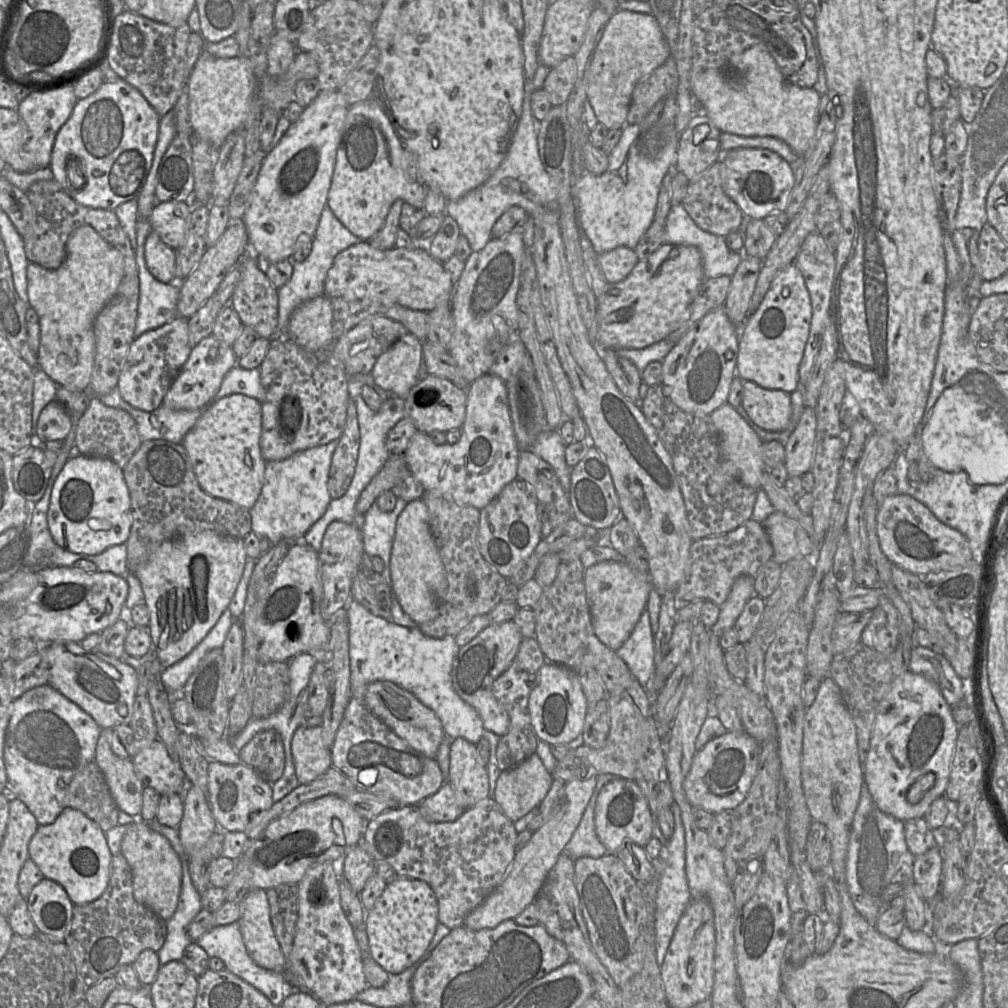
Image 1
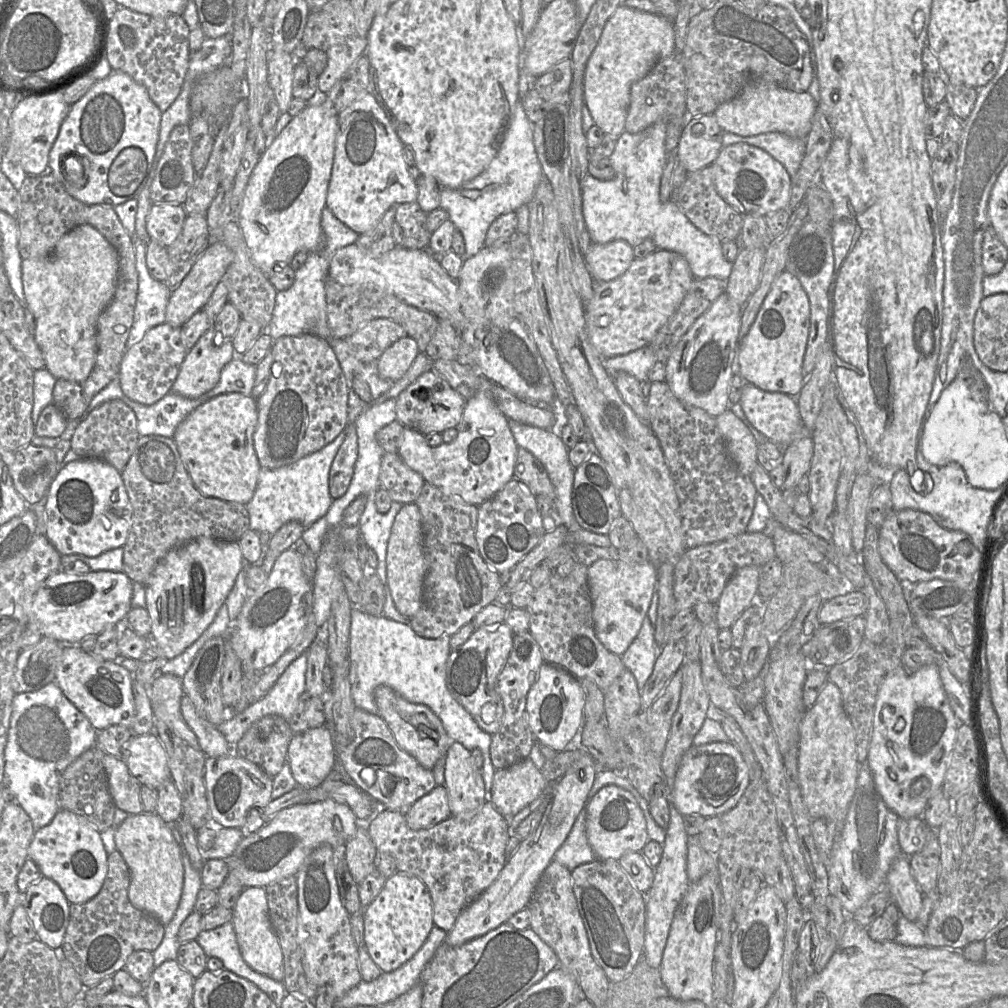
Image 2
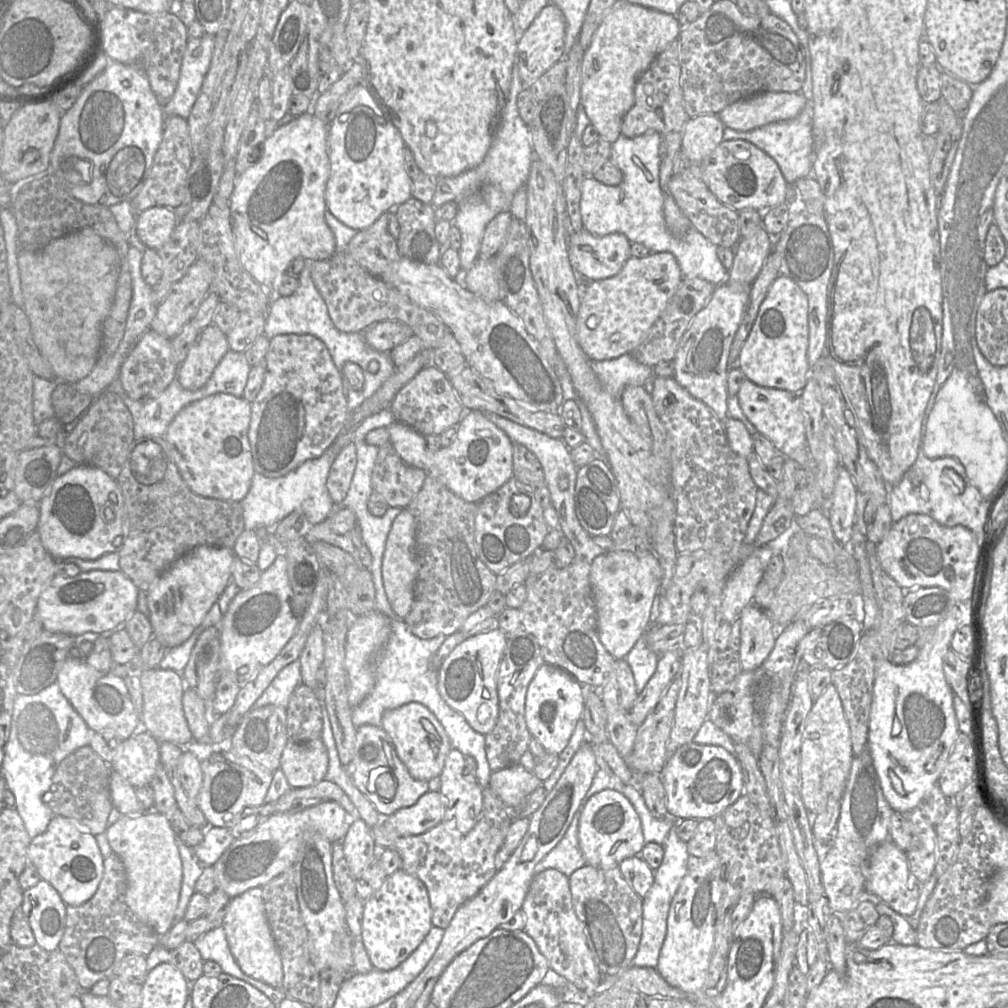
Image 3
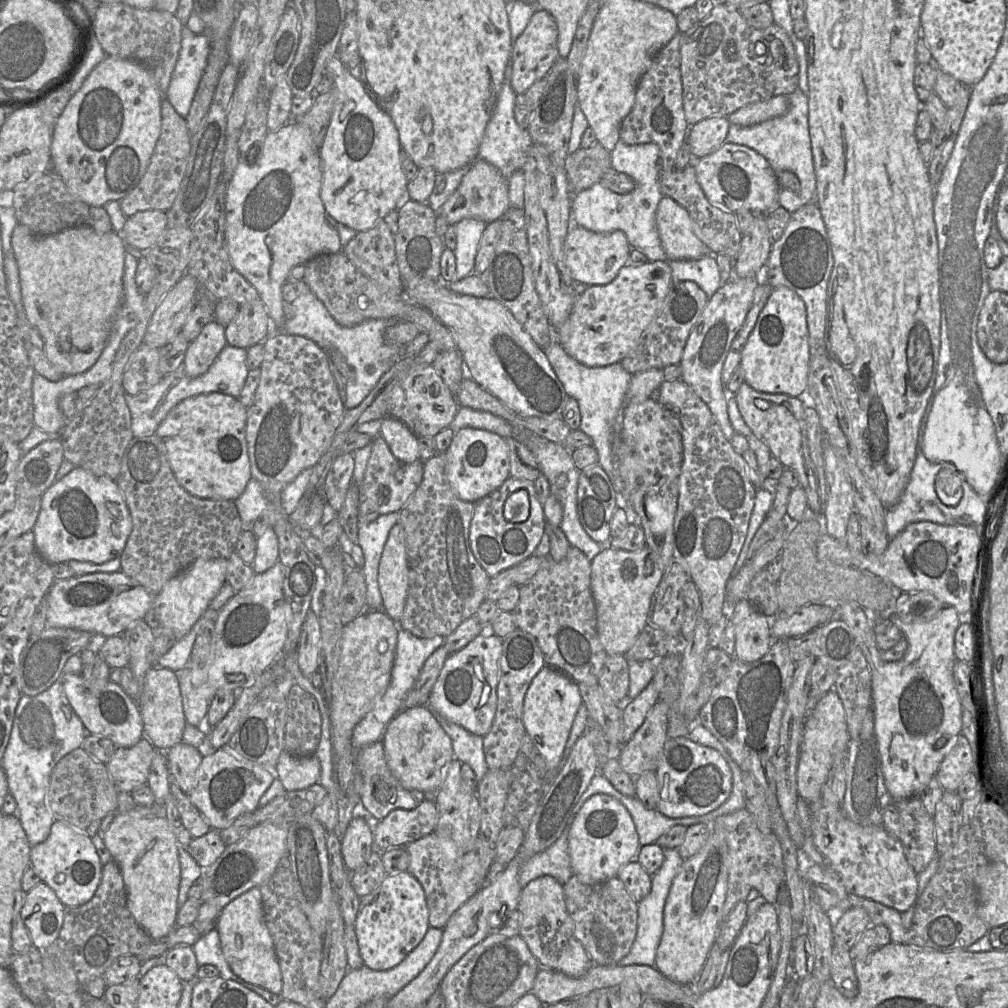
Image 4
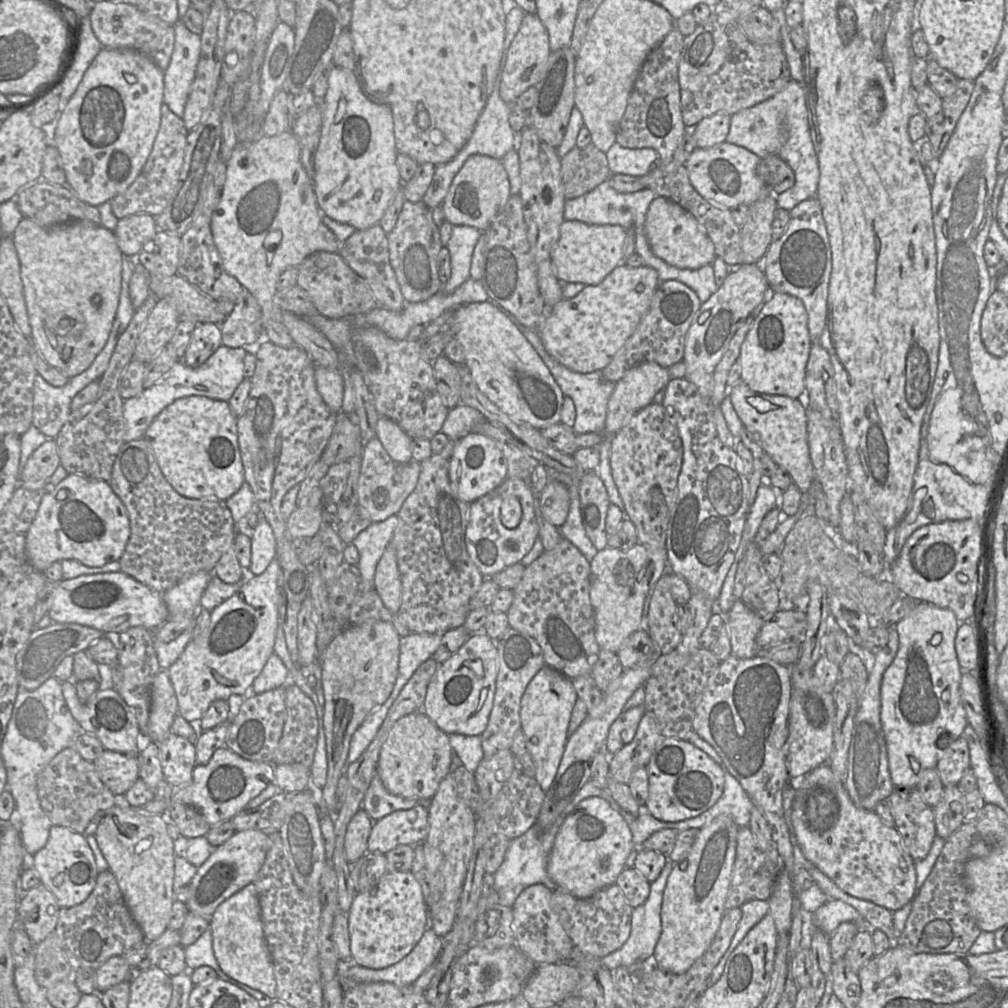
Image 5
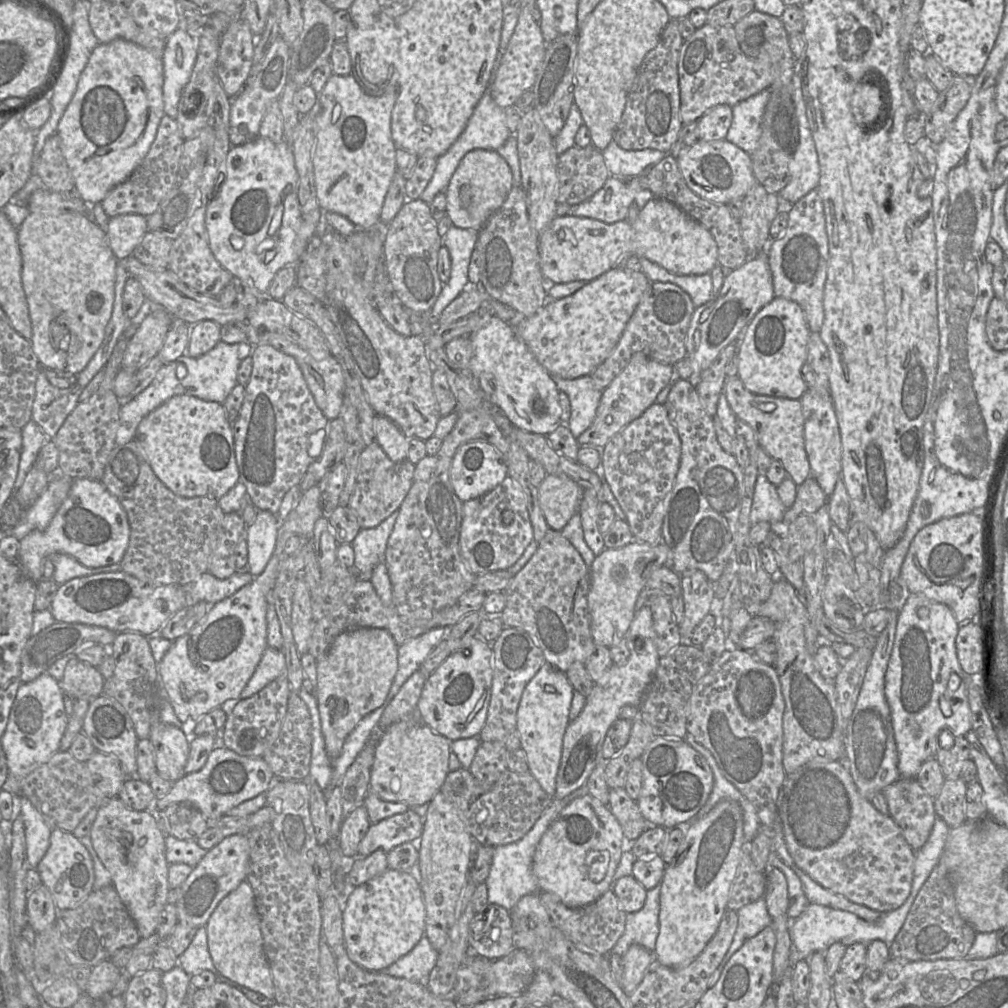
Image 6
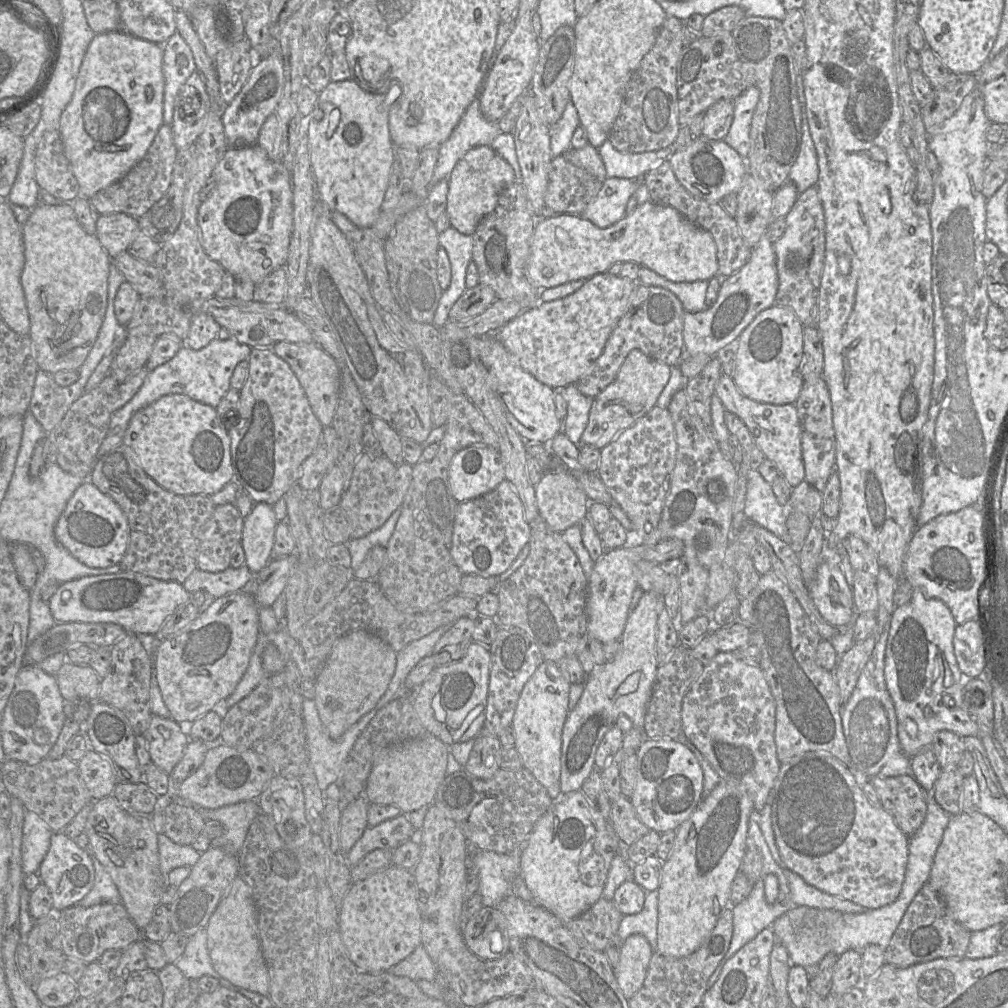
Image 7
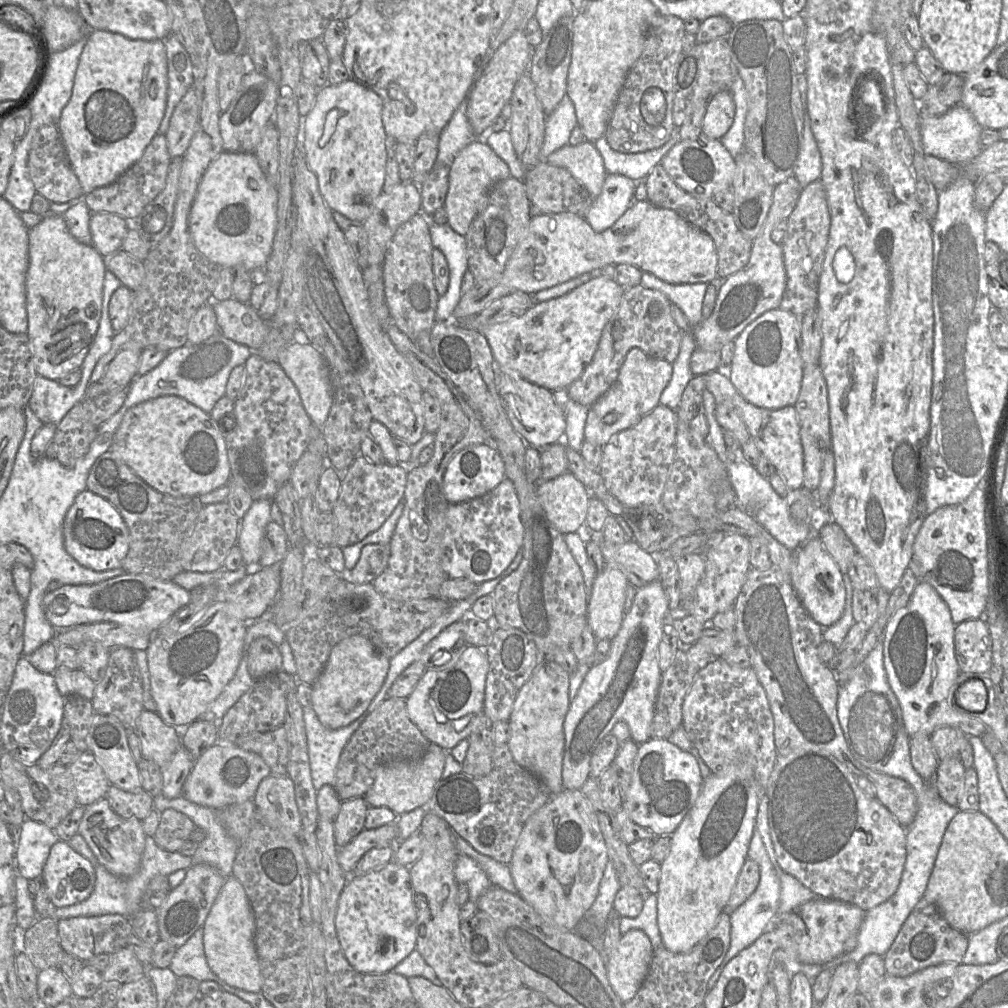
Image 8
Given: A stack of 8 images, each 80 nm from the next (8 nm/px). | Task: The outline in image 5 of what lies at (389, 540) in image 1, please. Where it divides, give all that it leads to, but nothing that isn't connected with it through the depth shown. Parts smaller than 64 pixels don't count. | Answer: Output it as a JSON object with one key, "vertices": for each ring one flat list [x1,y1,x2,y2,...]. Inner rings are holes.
{"vertices":[[393,514,383,521,372,523,362,530,352,542,360,556,357,567,361,576,362,588,365,590,375,589,374,576,377,564,387,545,391,543,397,525,398,515]]}

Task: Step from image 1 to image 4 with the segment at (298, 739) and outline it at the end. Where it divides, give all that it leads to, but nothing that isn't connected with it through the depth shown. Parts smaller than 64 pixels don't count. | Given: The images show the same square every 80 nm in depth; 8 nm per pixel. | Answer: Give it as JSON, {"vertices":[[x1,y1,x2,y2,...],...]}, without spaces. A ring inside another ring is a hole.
{"vertices":[[283,750,275,770,286,791,302,790,319,782,321,766,316,755,296,757]]}

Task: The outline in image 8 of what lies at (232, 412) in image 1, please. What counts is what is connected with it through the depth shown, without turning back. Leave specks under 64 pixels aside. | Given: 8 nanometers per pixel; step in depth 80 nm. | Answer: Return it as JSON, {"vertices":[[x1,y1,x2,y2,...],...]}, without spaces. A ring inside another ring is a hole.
{"vertices":[[165,395,129,408,111,448,153,489,174,497,207,494,231,480,226,440,210,414,176,395]]}

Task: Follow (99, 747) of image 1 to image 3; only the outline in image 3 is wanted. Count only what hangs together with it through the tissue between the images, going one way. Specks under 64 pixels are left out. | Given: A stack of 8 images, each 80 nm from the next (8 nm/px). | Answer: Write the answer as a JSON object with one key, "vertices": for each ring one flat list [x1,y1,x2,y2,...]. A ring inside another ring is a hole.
{"vertices":[[111,770,110,772,109,790,113,807,122,816,142,815,145,814,147,811,155,811,154,808,152,810,144,809,144,807,136,797,135,788,133,788,120,774,118,774,114,770]]}

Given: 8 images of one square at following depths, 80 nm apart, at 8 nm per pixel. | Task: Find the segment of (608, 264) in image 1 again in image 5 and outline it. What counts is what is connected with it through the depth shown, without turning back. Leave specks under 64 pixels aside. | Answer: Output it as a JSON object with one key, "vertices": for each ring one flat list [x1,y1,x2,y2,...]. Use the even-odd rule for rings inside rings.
{"vertices":[[564,220,560,237,551,253,553,269,563,283,597,285,610,274,622,258,626,230,620,225,591,225,577,220]]}

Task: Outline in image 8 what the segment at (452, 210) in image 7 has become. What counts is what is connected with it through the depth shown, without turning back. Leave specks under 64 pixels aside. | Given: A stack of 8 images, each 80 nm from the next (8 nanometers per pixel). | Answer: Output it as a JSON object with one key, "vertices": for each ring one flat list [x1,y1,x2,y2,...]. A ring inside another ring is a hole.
{"vertices":[[478,138,462,149,450,166,448,175,449,187,444,208,449,226,465,236,473,219,486,208,492,187,510,176,508,165,484,142,484,138]]}

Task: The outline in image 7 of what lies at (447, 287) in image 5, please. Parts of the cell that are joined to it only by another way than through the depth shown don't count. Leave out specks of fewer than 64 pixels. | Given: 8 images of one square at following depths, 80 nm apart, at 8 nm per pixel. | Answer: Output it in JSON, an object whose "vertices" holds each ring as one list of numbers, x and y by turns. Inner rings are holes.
{"vertices":[[450,226,438,235,440,247,444,248,451,266,451,282,443,291,432,324,441,328,449,321,449,312,467,289,466,271,472,261,472,235,465,235]]}

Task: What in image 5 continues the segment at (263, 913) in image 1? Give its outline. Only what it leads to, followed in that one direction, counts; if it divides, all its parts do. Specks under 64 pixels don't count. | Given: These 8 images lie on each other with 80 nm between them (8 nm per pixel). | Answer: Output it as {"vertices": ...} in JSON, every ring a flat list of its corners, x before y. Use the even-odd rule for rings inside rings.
{"vertices":[[250,883,222,902,209,919,212,946,221,970,231,978,277,1000,272,957,266,943,256,887]]}

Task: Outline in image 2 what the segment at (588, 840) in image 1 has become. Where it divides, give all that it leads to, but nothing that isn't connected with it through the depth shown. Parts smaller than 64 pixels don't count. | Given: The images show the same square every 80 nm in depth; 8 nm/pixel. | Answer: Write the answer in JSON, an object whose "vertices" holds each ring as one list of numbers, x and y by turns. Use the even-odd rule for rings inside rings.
{"vertices":[[591,796,576,818,576,821,564,843,556,851,553,860,559,862,571,872,579,865,597,859,586,834,587,809,594,796]]}

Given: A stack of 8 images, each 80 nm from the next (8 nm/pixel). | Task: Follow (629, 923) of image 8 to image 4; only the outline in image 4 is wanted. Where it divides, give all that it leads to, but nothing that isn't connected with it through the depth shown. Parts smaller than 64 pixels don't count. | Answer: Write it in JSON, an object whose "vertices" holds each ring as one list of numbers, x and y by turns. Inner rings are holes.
{"vertices":[[677,848,664,849,664,862,659,870,652,875,649,894,638,903,637,933,628,954,617,965,655,966,656,952,664,931,664,907,673,879,684,863]]}

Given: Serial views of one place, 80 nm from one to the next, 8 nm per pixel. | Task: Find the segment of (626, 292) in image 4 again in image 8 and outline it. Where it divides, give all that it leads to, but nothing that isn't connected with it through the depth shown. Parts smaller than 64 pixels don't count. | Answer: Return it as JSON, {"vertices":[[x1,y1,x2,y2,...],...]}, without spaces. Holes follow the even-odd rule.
{"vertices":[[605,276,592,277,563,296,535,303,523,315,483,327,480,332,487,339,500,371,514,370,523,379,550,391,567,389,592,361,602,331,617,312,624,290,615,279]]}

